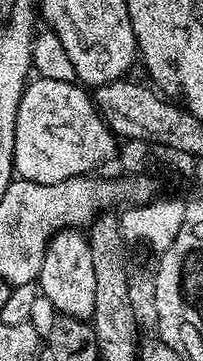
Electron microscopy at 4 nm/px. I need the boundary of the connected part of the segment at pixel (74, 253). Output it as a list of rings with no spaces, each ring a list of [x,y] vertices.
[[[62,229],[60,233],[53,234],[43,255],[43,267],[36,284],[39,286],[40,296],[44,300],[46,297],[58,309],[58,314],[92,318],[95,311],[95,272],[88,236],[77,229]]]

